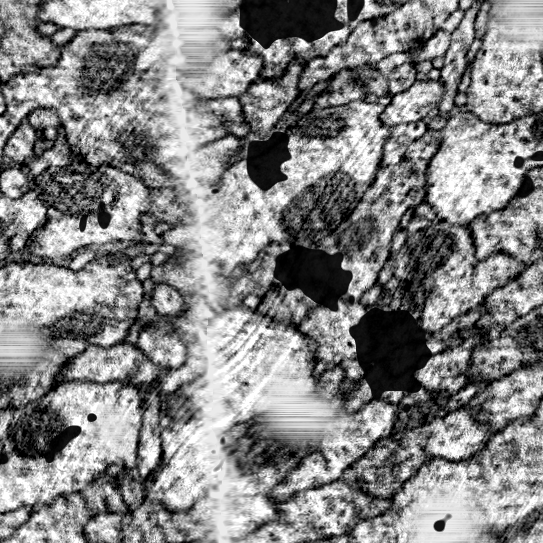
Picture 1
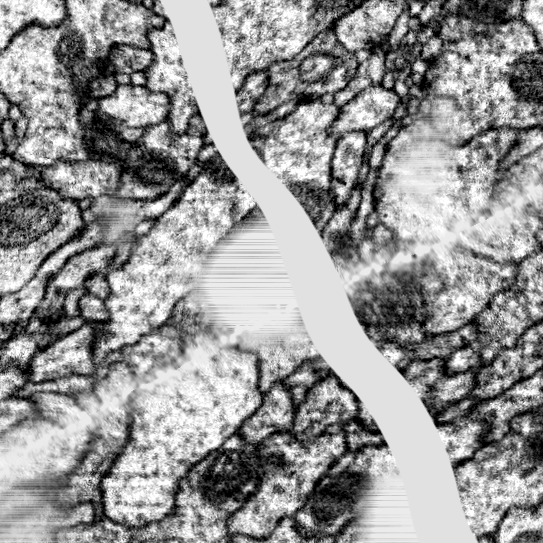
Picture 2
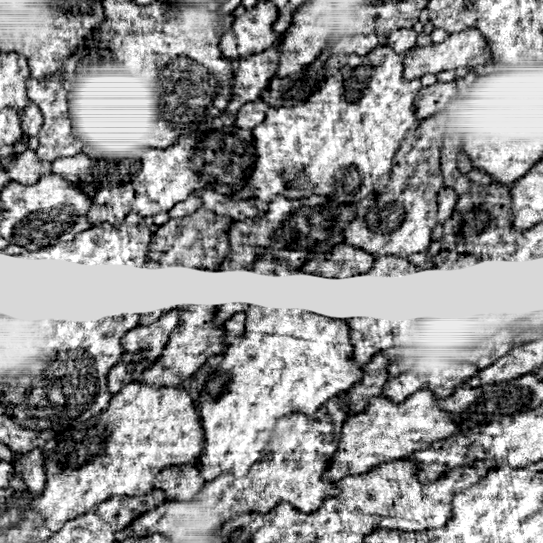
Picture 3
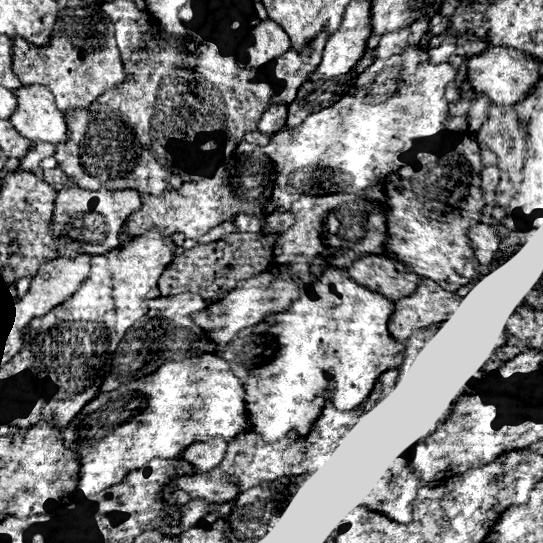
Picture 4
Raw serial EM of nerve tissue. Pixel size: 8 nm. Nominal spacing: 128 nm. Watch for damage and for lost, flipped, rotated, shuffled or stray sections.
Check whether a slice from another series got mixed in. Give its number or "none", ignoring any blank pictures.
none

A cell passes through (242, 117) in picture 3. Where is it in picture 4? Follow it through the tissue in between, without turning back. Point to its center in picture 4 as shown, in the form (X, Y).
(274, 119)

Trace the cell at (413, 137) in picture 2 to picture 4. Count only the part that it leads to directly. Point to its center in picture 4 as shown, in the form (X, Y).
(542, 161)

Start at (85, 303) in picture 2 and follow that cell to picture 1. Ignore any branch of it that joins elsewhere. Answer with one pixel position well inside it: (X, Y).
(167, 301)

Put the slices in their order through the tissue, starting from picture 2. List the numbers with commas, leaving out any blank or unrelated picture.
2, 1, 3, 4

